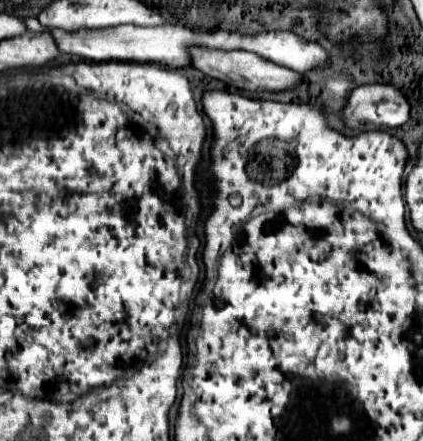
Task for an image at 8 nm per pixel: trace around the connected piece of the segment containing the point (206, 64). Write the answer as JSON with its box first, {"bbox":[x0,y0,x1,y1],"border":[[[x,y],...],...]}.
{"bbox":[189,45,301,91],"border":[[[191,45],[189,47],[189,57],[191,57],[191,67],[203,71],[205,75],[219,79],[227,85],[233,85],[237,89],[245,89],[245,91],[281,91],[281,89],[289,89],[297,83],[301,83],[301,75],[271,63],[251,51],[223,51],[223,49],[211,49],[211,47],[203,47],[203,45]]]}

